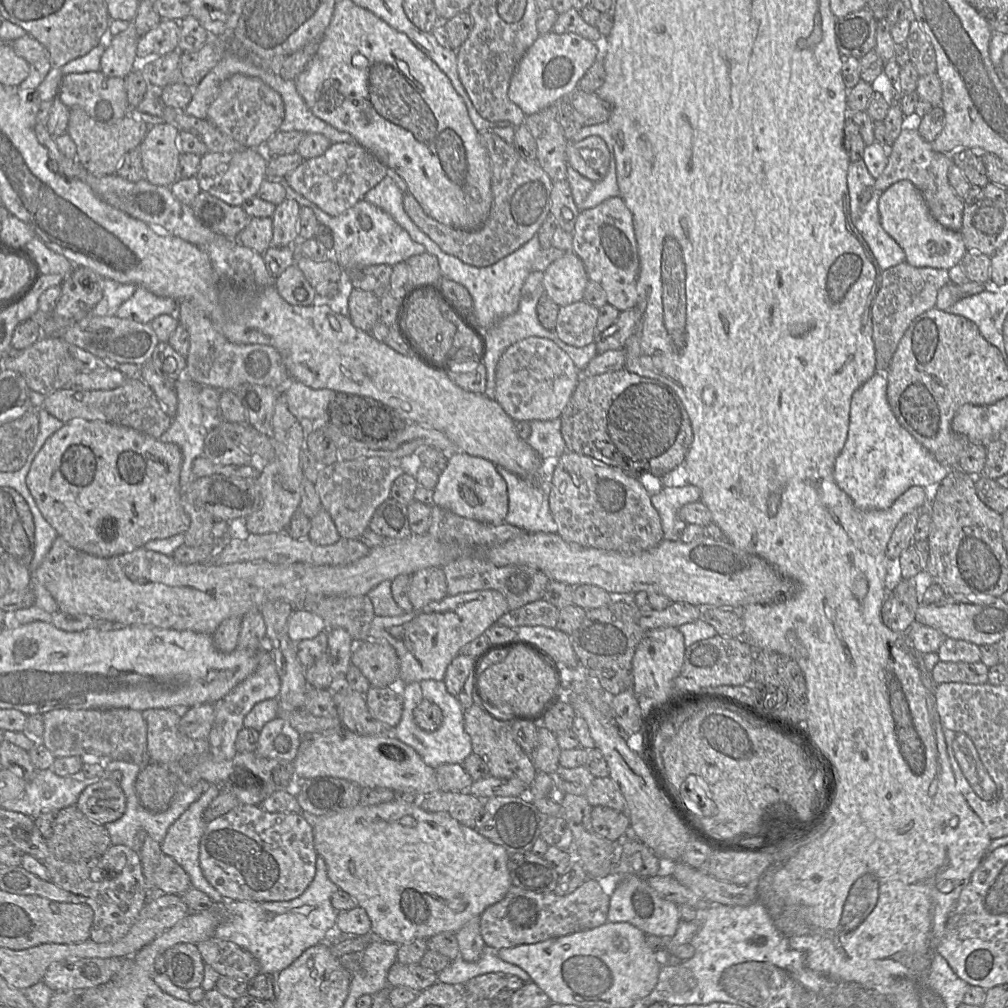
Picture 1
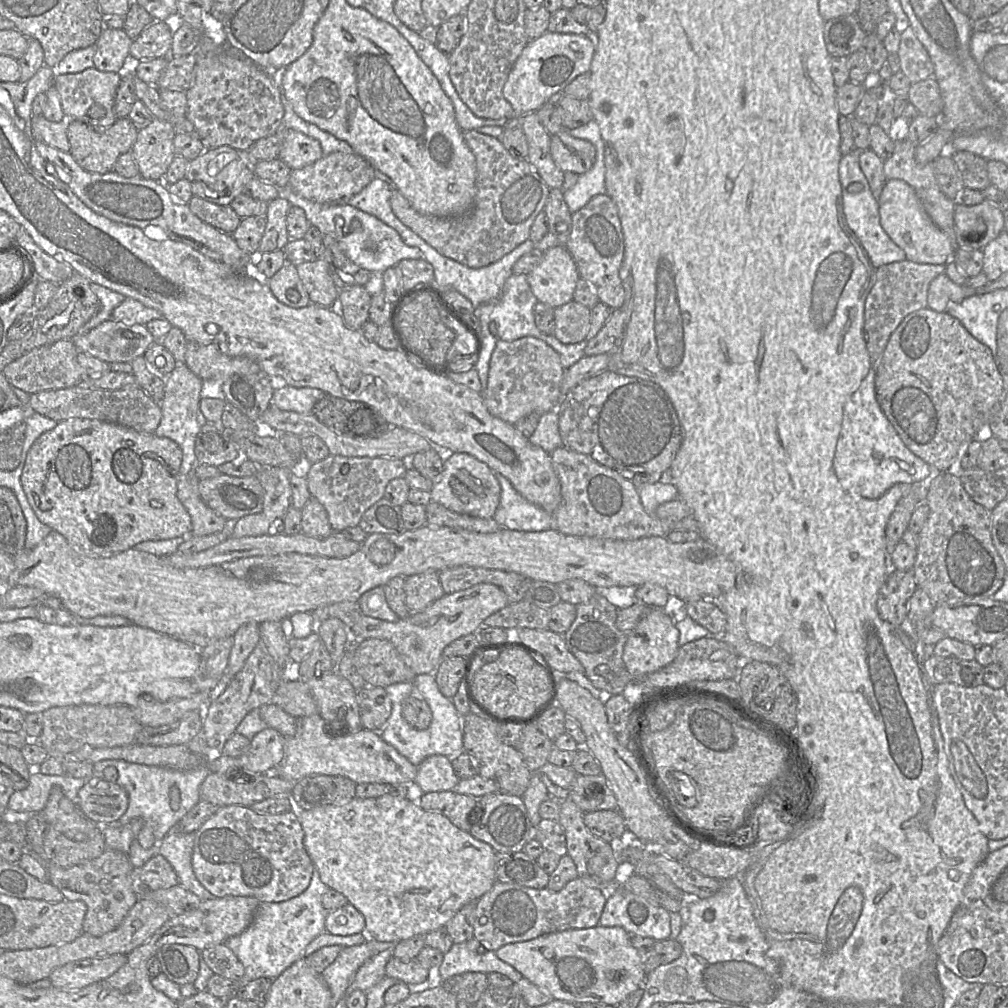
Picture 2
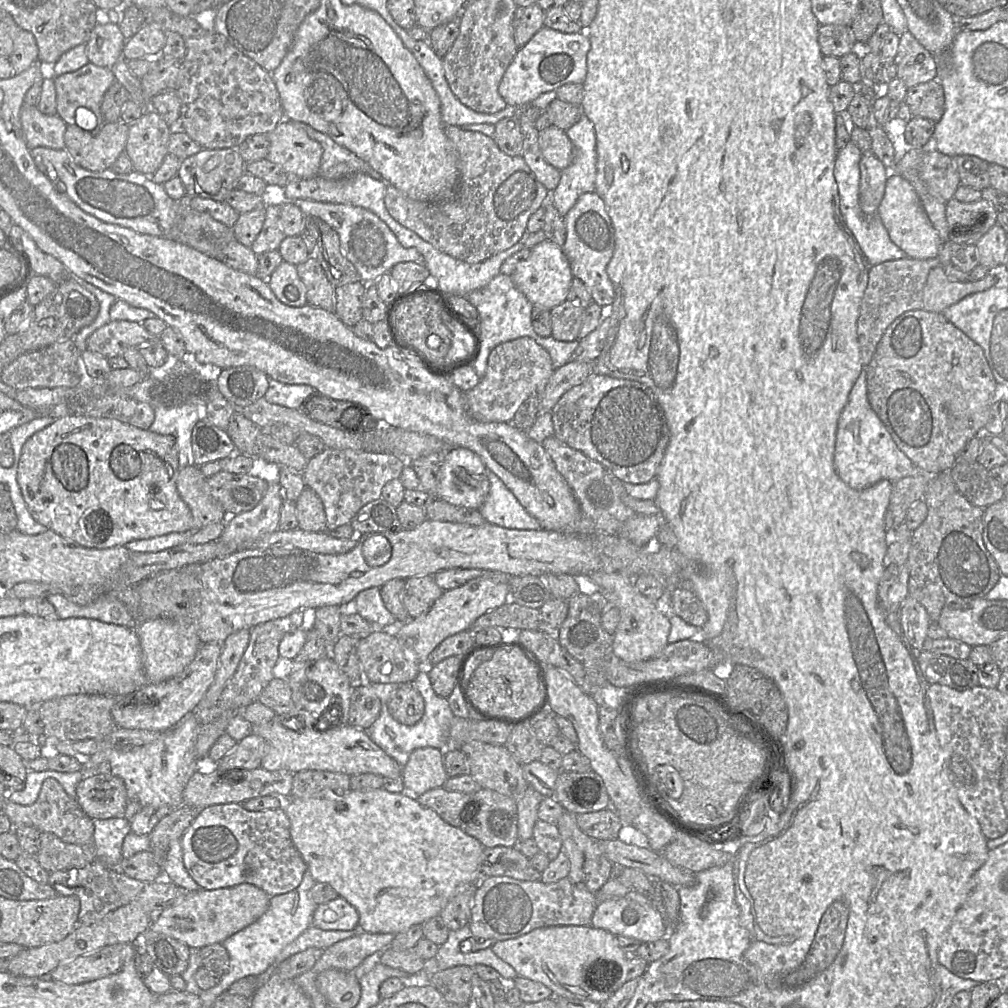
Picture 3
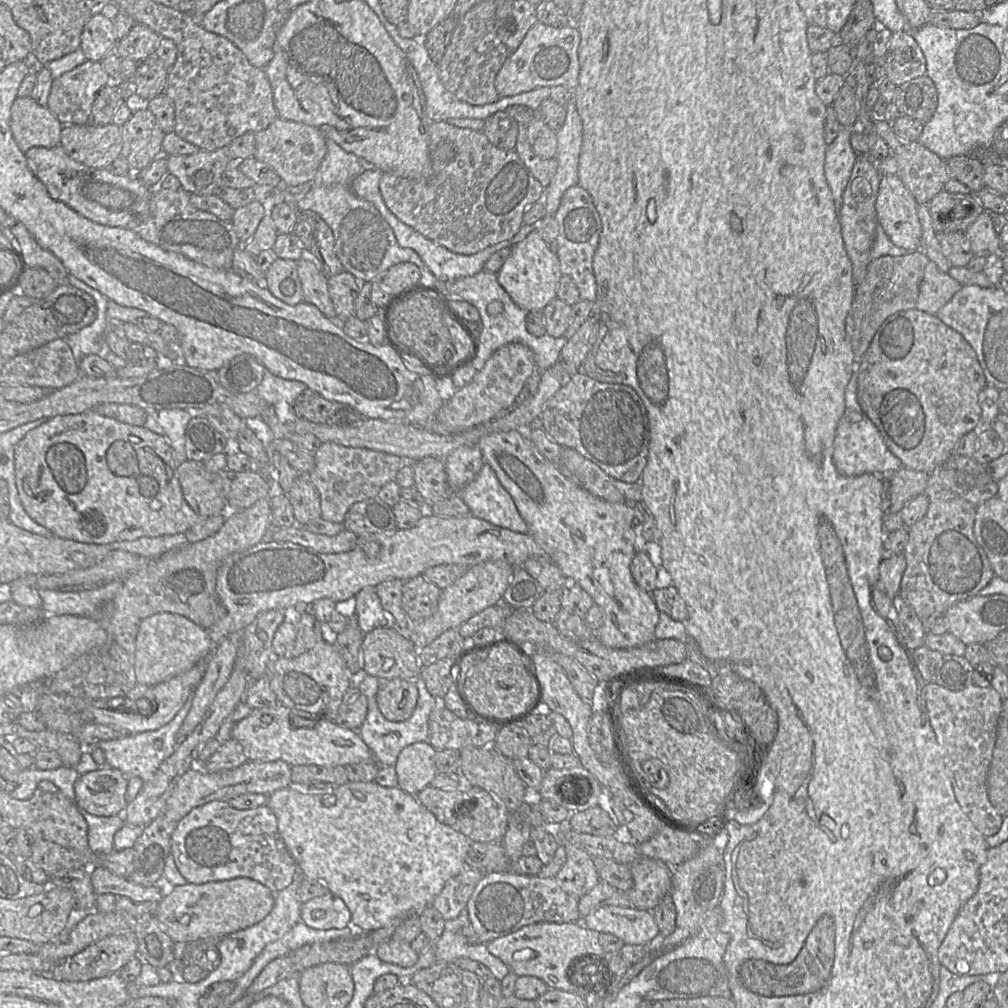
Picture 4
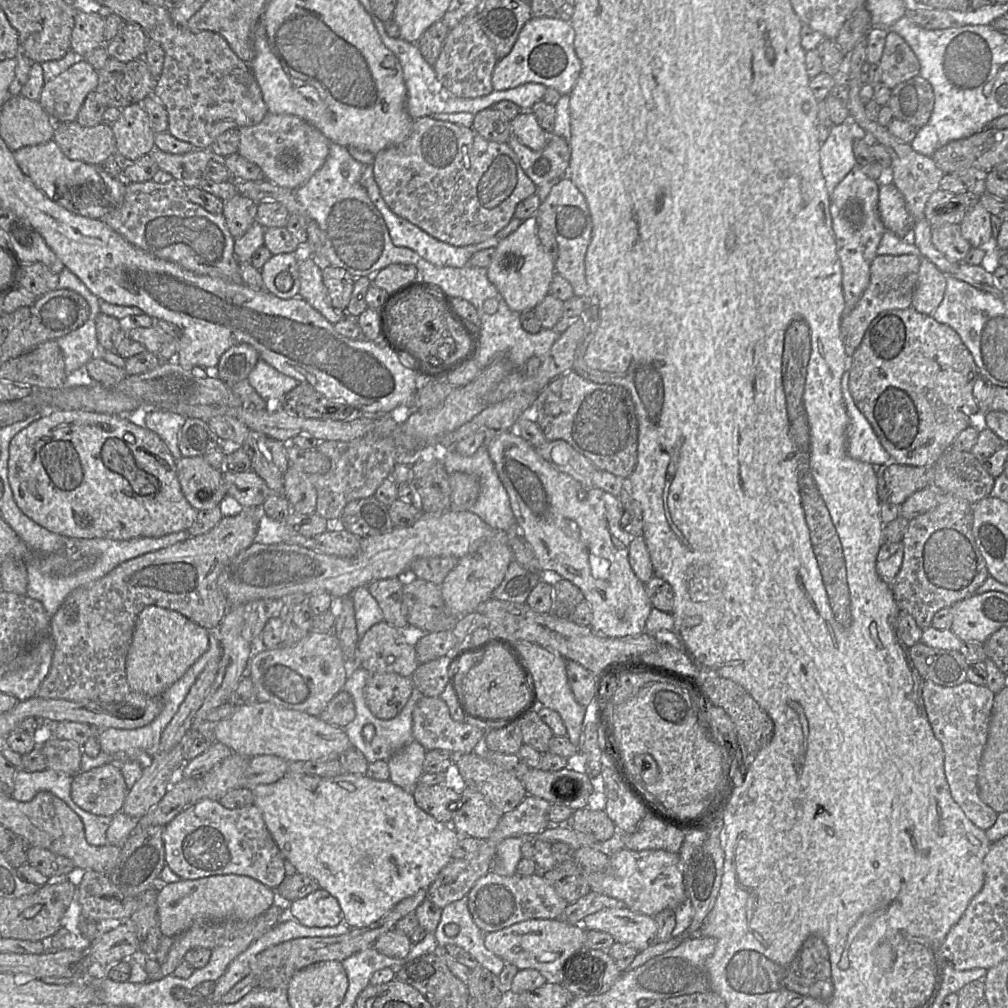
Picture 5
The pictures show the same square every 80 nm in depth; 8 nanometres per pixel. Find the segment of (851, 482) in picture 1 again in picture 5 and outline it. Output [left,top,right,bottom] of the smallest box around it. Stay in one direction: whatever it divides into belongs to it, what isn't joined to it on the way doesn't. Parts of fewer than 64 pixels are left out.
[842,371,892,466]

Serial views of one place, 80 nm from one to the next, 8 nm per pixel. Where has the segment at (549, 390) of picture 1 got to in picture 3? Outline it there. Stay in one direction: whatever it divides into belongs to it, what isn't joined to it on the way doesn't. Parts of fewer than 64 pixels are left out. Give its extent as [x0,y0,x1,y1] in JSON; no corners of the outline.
[465,337,554,423]

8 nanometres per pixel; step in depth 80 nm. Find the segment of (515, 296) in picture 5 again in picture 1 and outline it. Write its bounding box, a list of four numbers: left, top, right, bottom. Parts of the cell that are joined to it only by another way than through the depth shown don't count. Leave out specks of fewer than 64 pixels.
[543,252,588,307]

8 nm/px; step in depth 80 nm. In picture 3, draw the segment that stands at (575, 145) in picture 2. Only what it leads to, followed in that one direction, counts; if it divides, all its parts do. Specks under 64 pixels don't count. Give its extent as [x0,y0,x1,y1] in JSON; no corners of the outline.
[538,125,574,170]

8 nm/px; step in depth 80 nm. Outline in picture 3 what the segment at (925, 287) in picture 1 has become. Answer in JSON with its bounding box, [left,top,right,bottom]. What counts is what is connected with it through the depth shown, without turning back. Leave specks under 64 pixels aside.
[857,256,941,367]

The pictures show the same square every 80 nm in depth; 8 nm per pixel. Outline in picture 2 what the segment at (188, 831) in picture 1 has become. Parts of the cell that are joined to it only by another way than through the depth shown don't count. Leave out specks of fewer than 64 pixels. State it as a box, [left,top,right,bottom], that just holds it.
[158,826,214,900]

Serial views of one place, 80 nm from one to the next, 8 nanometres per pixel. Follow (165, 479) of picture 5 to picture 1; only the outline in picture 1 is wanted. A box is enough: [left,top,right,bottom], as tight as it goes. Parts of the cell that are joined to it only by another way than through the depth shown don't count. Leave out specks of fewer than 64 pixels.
[26,419,190,558]

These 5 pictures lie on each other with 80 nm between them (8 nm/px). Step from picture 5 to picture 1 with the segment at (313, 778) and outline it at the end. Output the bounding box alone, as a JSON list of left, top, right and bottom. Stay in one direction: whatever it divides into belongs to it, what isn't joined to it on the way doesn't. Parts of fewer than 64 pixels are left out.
[301,800,512,945]

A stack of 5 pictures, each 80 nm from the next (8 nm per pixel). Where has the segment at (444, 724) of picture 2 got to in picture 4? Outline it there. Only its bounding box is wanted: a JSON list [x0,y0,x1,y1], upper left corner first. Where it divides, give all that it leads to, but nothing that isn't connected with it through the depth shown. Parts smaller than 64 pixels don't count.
[353,674,440,767]

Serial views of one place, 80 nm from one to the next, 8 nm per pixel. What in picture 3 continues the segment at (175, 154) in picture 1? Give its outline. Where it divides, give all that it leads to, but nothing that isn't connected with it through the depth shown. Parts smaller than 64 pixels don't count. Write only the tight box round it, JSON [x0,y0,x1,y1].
[125,109,172,176]

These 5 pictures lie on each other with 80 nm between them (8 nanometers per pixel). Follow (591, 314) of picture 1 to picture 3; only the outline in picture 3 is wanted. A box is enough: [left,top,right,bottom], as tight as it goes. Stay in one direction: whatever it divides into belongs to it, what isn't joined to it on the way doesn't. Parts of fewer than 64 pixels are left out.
[550,301,584,341]

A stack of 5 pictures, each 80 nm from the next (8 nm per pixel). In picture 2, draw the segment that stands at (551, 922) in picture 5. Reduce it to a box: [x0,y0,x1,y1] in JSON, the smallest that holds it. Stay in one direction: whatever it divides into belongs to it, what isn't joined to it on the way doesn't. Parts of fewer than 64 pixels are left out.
[495,927,669,1006]

